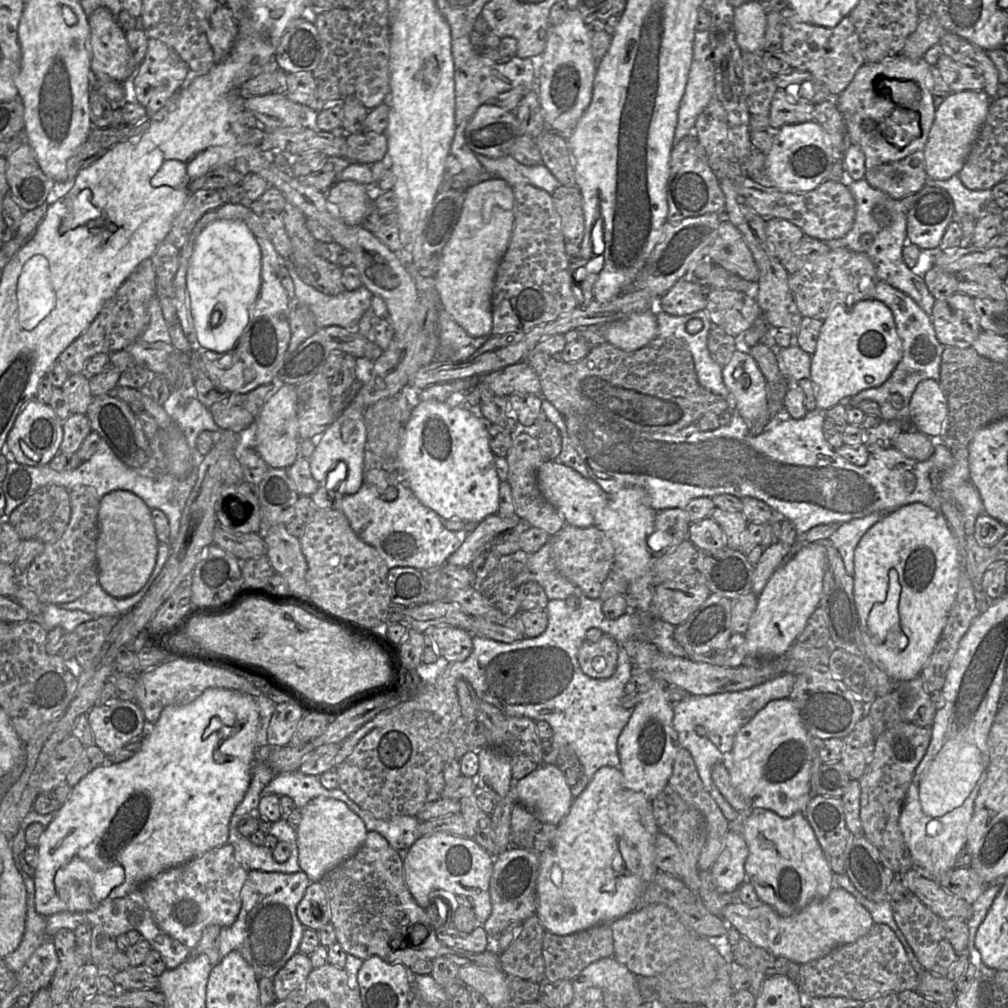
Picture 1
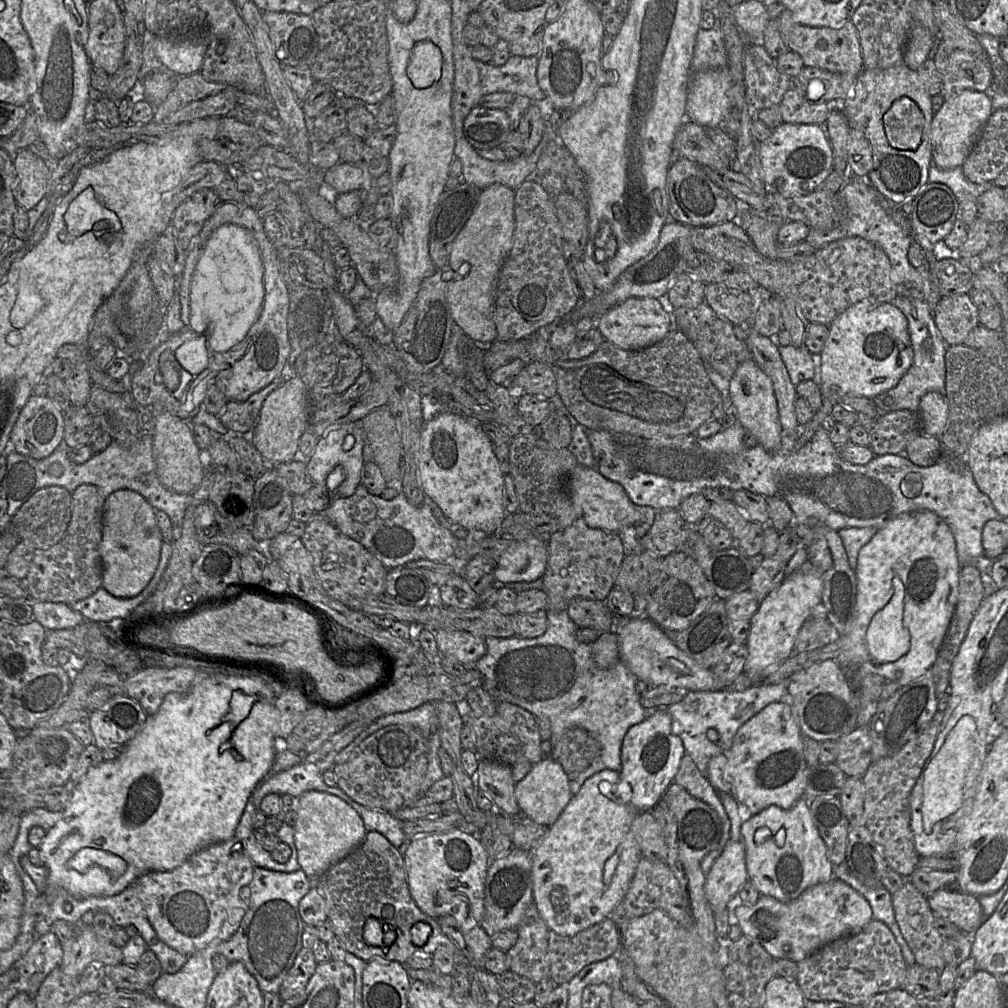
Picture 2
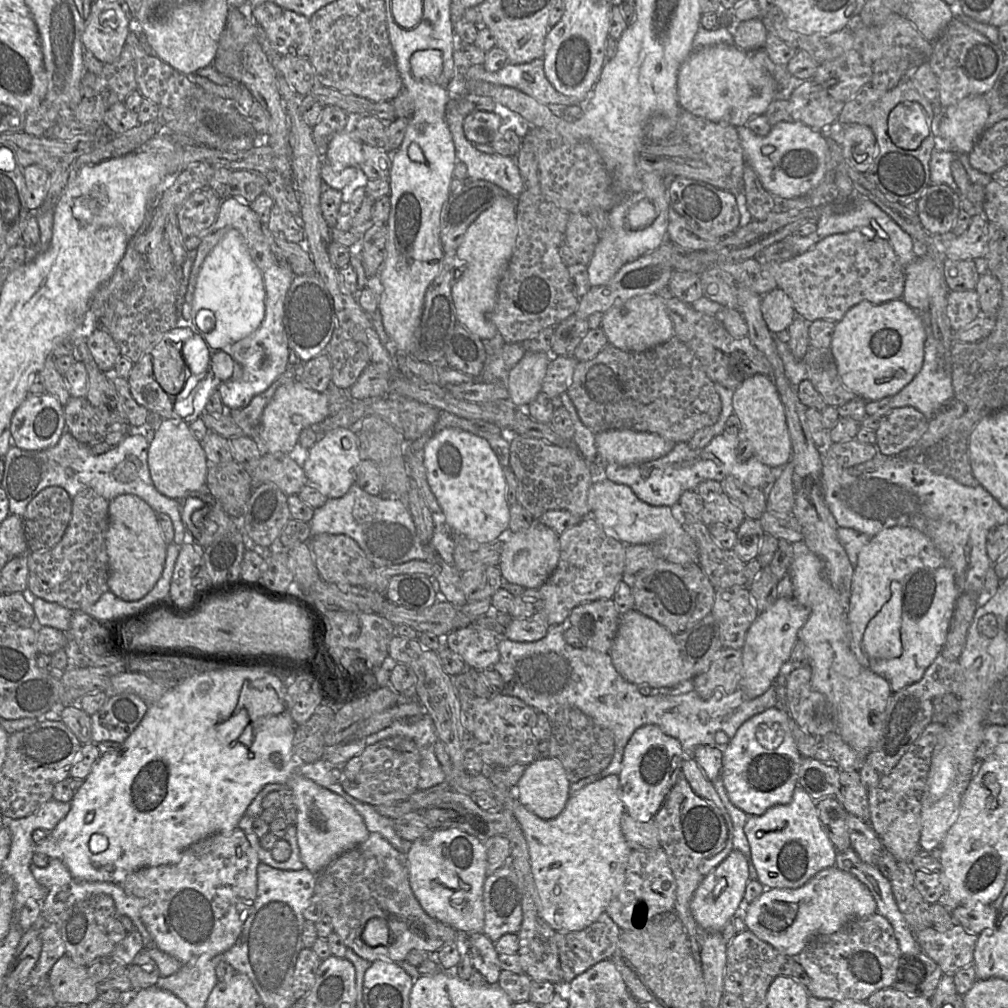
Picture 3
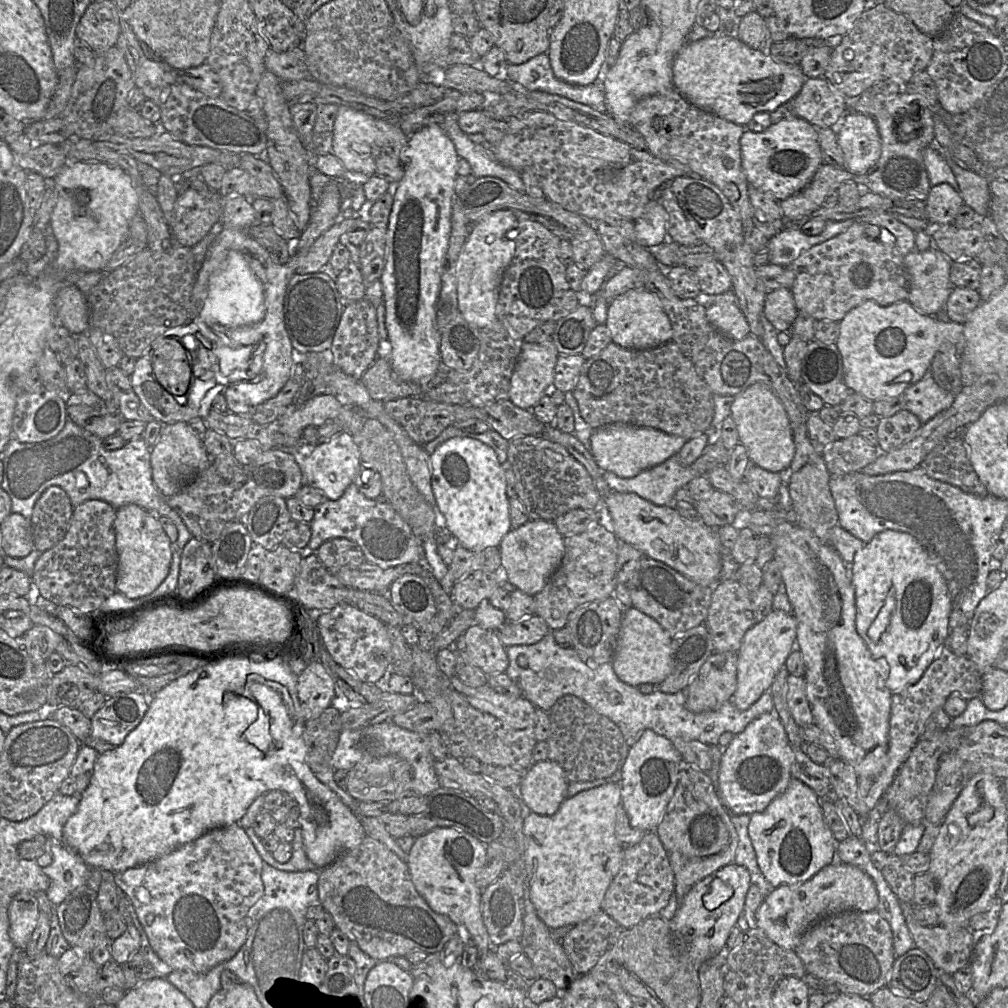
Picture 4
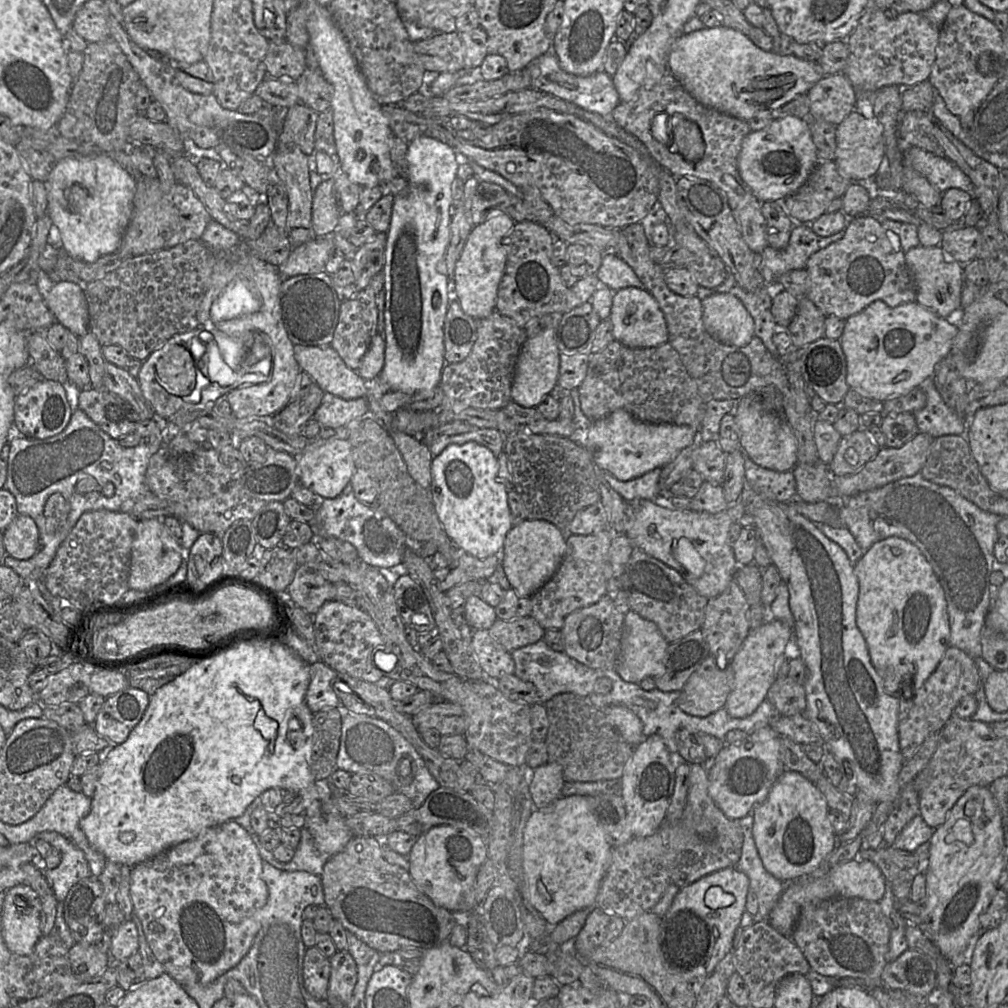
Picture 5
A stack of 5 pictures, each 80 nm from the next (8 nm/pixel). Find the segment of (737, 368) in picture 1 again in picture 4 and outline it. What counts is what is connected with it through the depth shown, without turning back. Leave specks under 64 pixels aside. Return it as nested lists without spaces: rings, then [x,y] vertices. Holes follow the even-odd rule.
[[[754,383],[736,395],[731,416],[738,430],[739,443],[745,446],[750,463],[775,473],[790,467],[795,454],[791,424],[783,404],[766,384]]]

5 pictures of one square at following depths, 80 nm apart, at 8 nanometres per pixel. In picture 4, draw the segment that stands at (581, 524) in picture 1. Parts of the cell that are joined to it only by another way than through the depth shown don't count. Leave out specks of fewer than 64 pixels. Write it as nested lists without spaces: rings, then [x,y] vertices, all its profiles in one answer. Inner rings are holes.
[[[610,492],[605,504],[612,517],[614,534],[646,557],[661,561],[691,581],[714,587],[719,582],[722,545],[717,529],[684,519],[675,507],[658,506],[635,493]]]

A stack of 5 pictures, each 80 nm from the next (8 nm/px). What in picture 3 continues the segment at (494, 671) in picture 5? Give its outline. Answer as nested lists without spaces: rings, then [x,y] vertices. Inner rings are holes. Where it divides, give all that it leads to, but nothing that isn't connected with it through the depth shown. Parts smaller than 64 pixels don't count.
[[[477,624],[450,632],[442,639],[442,645],[457,653],[467,667],[478,671],[494,669],[500,659],[498,638]]]

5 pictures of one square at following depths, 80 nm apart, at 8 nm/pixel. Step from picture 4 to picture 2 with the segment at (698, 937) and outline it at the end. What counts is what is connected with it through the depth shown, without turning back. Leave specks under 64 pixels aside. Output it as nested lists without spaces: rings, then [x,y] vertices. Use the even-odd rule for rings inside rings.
[[[729,840],[706,874],[705,894],[713,911],[722,911],[748,881],[744,842]]]

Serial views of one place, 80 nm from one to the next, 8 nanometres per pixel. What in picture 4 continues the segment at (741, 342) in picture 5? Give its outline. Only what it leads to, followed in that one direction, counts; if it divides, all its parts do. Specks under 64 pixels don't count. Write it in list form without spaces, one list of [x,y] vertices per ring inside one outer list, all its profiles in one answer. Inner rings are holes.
[[[719,303],[706,308],[708,321],[733,340],[742,340],[750,334],[747,319],[734,303]]]

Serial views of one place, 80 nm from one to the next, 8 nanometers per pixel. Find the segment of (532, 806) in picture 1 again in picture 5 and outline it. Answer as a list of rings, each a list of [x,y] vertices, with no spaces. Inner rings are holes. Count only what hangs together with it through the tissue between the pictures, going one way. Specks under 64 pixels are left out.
[[[547,762],[535,768],[529,784],[534,808],[547,807],[560,798],[564,783],[562,767],[559,764]]]

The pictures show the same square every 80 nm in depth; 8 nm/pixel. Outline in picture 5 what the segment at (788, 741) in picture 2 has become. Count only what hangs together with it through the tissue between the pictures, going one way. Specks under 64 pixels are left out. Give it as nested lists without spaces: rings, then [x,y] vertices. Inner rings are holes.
[[[768,725],[719,751],[708,773],[708,793],[726,817],[732,820],[745,817],[767,798],[771,787],[785,770],[780,746],[781,737]]]

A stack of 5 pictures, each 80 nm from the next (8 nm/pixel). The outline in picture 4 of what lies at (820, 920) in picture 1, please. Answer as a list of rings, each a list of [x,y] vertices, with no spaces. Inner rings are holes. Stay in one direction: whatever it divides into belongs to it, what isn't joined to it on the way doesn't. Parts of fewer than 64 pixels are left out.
[[[835,860],[803,882],[775,887],[754,912],[755,926],[780,947],[795,949],[806,931],[821,919],[848,910],[872,911],[878,901],[875,883],[865,871]]]

